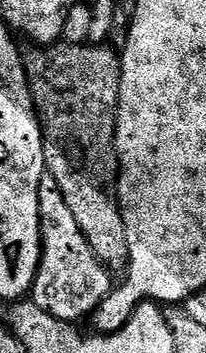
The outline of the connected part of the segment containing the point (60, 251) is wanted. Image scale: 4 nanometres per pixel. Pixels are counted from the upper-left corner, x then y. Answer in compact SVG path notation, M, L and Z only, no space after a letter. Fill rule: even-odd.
M44 172L37 187L37 200L43 258L35 270L35 282L29 290L30 300L59 321L79 323L82 317L83 320L90 318L95 308L111 293L112 274L101 263L93 247L89 247L89 239L85 239L81 227L77 227L77 218L73 211L69 211L69 203L65 203L65 195L61 193L61 187L57 187L57 179L53 179L49 172Z

